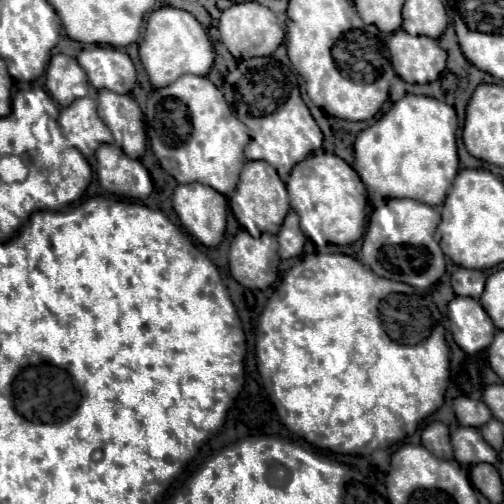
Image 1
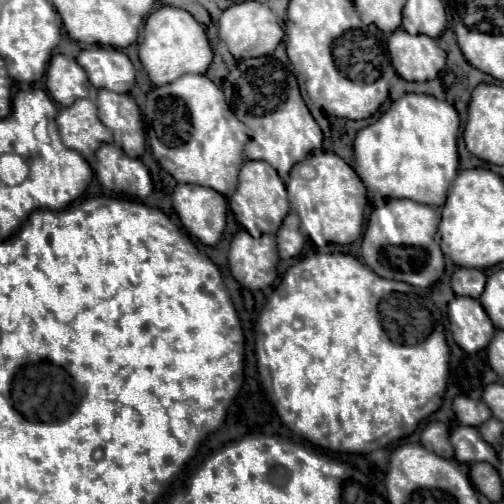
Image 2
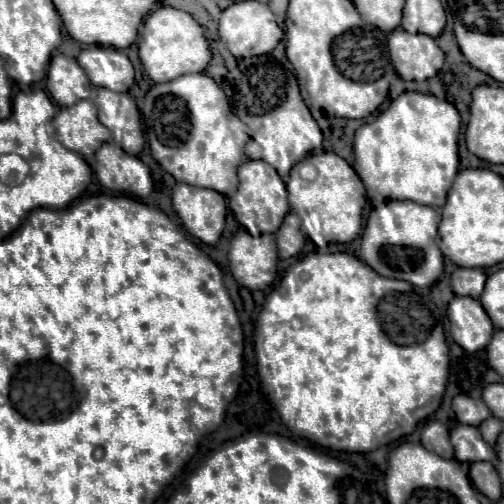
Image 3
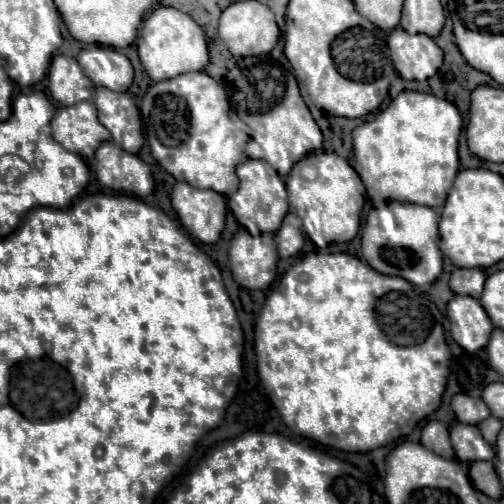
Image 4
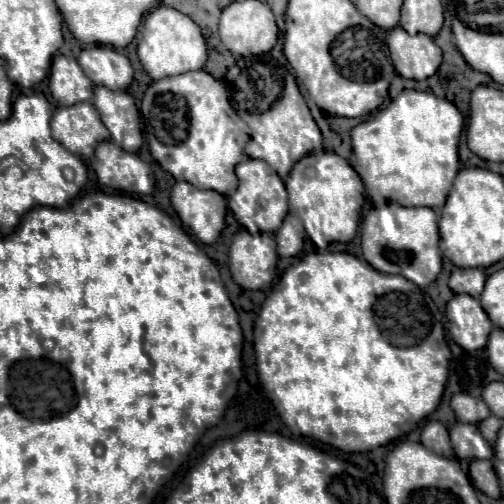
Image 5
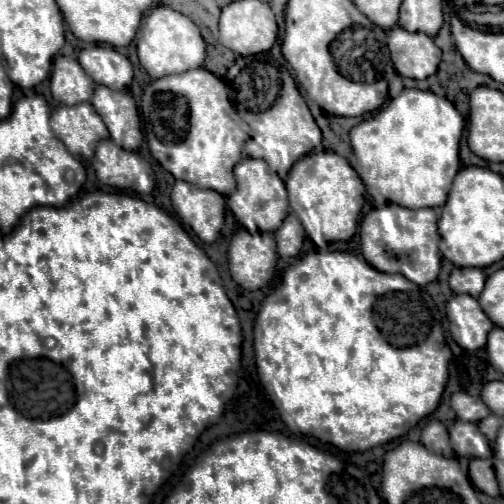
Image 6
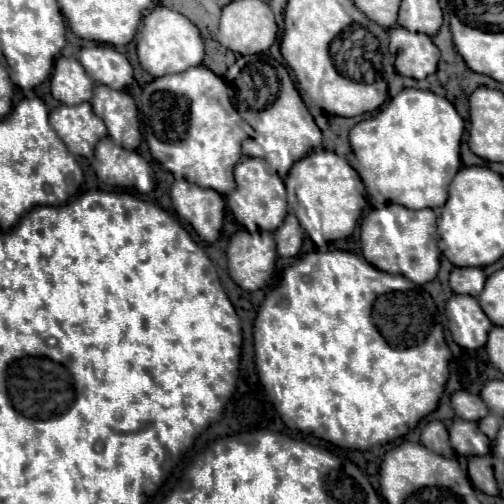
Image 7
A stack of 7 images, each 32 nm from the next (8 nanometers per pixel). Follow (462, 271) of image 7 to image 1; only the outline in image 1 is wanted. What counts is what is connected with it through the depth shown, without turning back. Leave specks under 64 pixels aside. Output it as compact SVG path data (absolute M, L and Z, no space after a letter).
M458 268L452 274L452 288L458 296L470 296L478 300L480 294L484 292L484 282L486 282L486 274L482 270Z

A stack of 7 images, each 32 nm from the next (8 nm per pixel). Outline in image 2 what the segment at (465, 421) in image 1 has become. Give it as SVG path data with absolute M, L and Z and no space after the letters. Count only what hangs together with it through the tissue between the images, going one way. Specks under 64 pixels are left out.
M456 396L452 402L452 410L456 412L458 422L464 426L480 426L492 416L482 400L472 400L468 396Z

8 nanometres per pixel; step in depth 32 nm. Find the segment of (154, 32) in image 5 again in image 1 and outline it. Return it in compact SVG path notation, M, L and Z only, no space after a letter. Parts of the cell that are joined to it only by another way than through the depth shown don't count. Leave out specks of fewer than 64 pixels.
M162 6L148 16L144 42L140 42L140 60L148 72L152 86L162 88L188 72L206 76L214 62L214 50L210 46L210 40L204 28L190 12L178 10L172 6Z

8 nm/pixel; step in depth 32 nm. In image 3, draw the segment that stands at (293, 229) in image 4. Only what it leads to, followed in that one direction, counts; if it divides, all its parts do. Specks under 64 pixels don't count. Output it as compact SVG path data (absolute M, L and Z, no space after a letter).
M290 212L284 218L280 230L276 232L276 244L278 244L280 258L296 256L302 250L302 246L304 246L304 234L300 230L300 224L302 222L300 222L300 218L294 212Z

